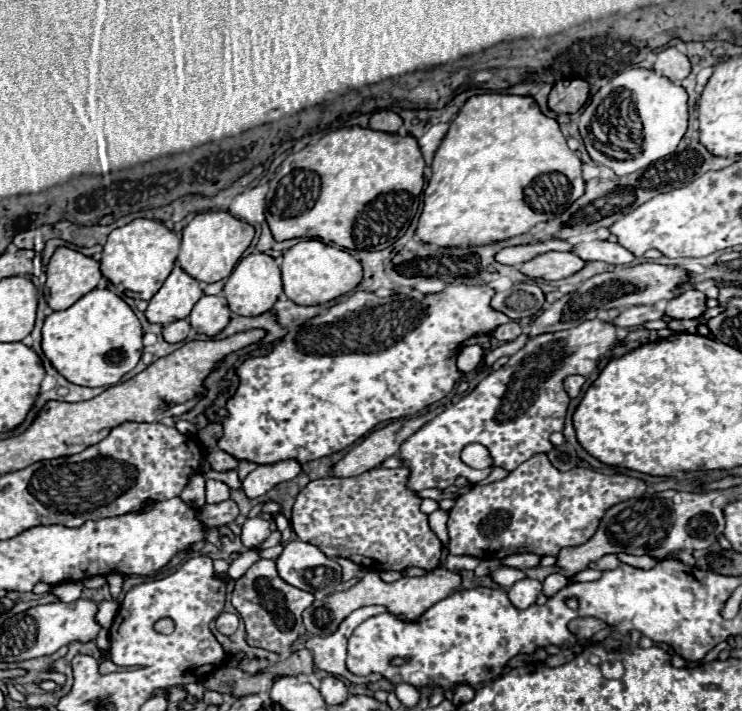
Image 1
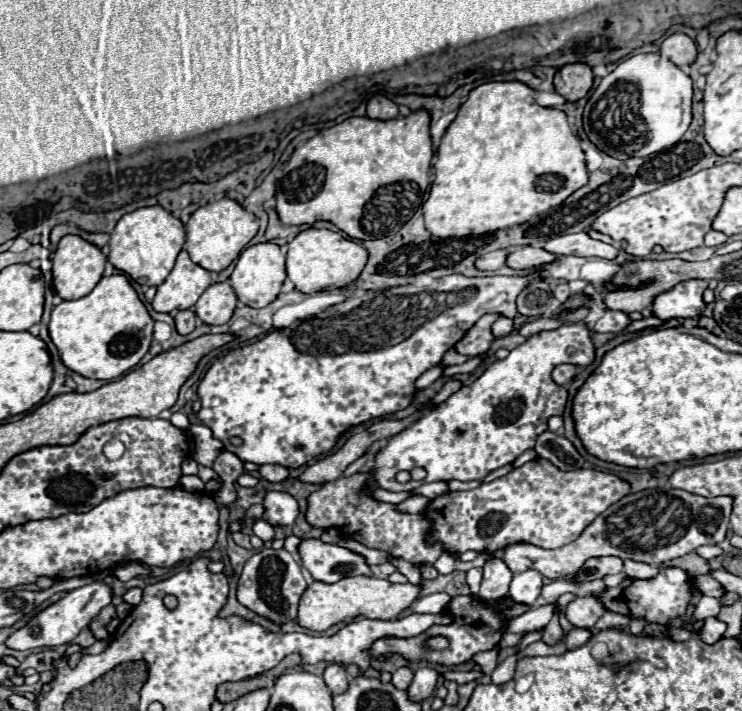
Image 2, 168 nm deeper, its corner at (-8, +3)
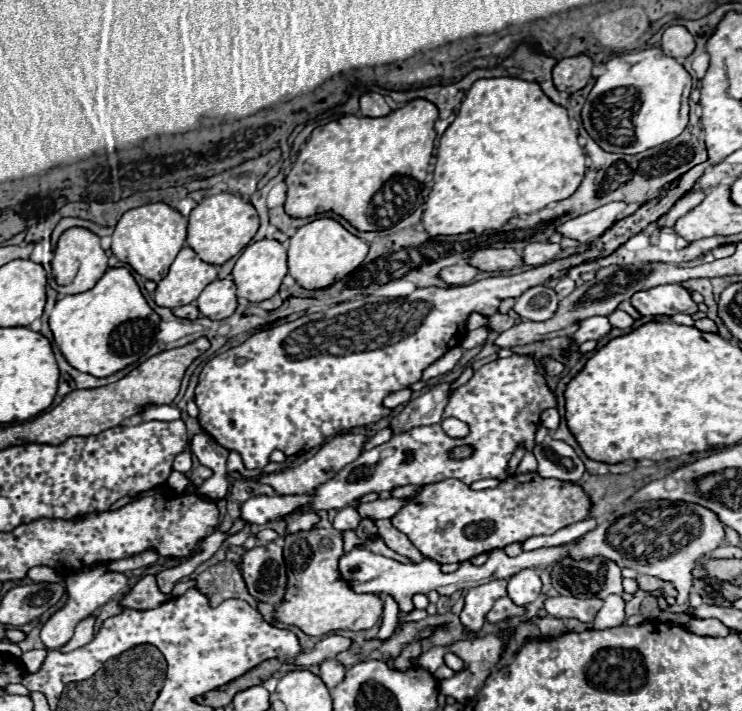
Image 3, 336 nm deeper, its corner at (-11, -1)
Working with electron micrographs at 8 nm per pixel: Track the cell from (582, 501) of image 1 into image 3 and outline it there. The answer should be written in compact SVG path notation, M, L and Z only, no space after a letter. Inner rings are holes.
M538 472L514 474L496 488L472 490L456 478L422 488L394 518L392 524L430 560L440 564L466 562L472 556L522 542L530 536L554 534L574 522L590 518L592 496L576 482L542 478Z

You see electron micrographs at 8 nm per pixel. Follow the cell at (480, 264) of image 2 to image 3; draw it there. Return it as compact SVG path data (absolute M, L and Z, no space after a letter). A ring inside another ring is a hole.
M460 262L456 266L450 266L448 270L444 270L444 274L440 274L440 278L444 278L448 284L460 286L460 284L468 284L470 280L476 278L480 270L476 270L476 266L468 264L468 262Z

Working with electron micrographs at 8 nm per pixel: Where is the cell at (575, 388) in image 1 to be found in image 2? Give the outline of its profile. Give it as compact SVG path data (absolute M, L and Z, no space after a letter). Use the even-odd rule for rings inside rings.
M561 364L553 370L553 380L557 384L569 384L575 376L575 366L573 364Z

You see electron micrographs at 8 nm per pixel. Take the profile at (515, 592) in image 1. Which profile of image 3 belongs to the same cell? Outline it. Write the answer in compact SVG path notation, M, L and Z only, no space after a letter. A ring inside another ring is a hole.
M526 568L508 580L508 596L518 604L526 606L540 596L542 582L534 568Z

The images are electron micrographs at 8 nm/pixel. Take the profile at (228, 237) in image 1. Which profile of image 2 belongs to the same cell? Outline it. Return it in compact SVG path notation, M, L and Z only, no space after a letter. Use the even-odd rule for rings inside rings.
M221 198L205 206L199 206L191 214L185 228L187 228L187 240L183 248L189 252L191 260L209 272L221 272L241 254L241 250L257 234L259 218L253 212L245 210L237 200Z

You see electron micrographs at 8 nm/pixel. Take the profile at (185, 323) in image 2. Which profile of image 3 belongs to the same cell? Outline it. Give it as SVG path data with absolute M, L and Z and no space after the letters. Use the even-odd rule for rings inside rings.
M188 304L188 306L180 306L180 308L174 308L172 310L174 312L174 316L178 316L178 318L184 318L184 320L196 320L198 318L198 314L200 314L200 310L198 310L198 306L196 304Z

